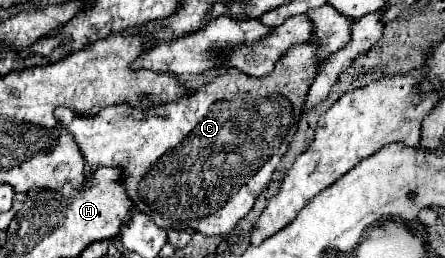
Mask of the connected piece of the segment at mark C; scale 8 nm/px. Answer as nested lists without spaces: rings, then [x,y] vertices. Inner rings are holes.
[[[296,44],[276,62],[274,70],[262,78],[252,78],[236,68],[218,74],[190,96],[158,104],[140,112],[128,104],[108,106],[96,116],[78,116],[70,108],[56,108],[54,116],[64,122],[76,138],[90,170],[98,166],[124,168],[124,186],[136,208],[148,214],[160,228],[194,230],[200,234],[228,234],[252,208],[256,196],[272,178],[274,168],[290,146],[302,116],[306,94],[318,72],[316,44]]]

